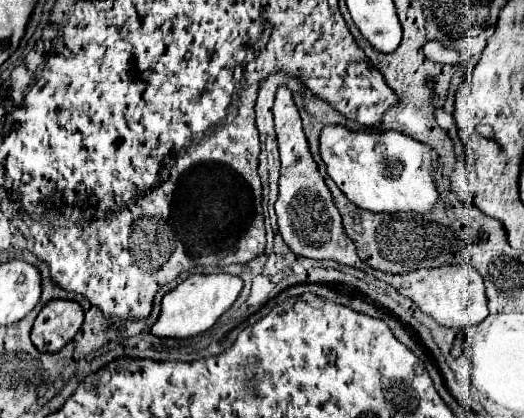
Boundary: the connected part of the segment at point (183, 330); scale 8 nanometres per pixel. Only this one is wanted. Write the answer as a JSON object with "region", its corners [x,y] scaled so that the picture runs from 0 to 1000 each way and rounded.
{"region":[[[368,656],[349,670],[334,694],[315,703],[303,766],[288,780],[288,794],[303,809],[368,809],[403,785],[426,746],[441,737],[464,689],[464,670],[441,656]]]}

